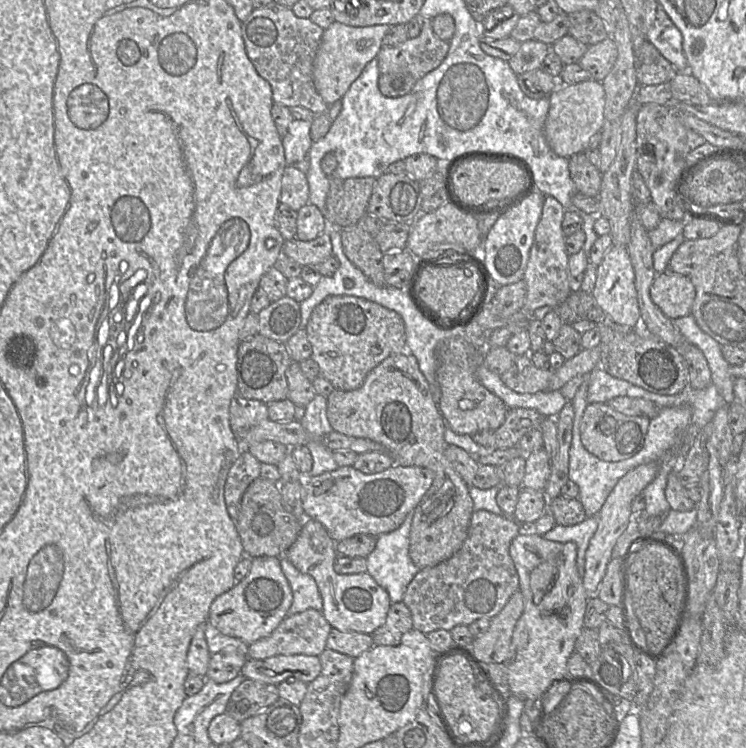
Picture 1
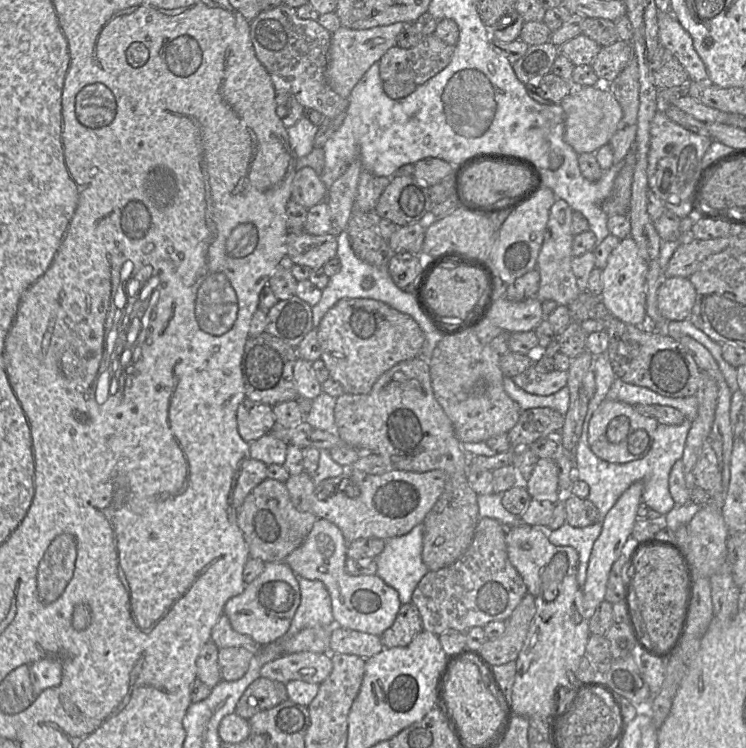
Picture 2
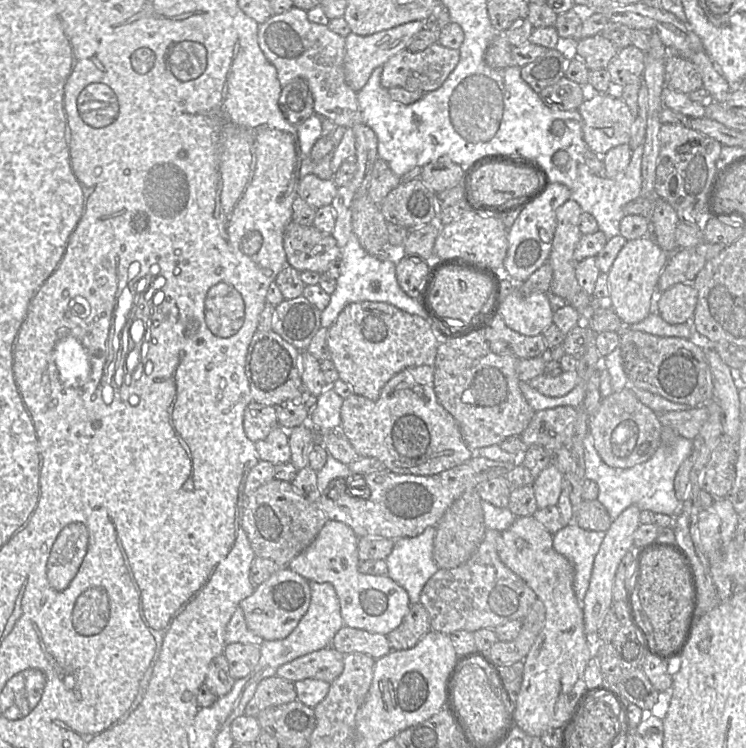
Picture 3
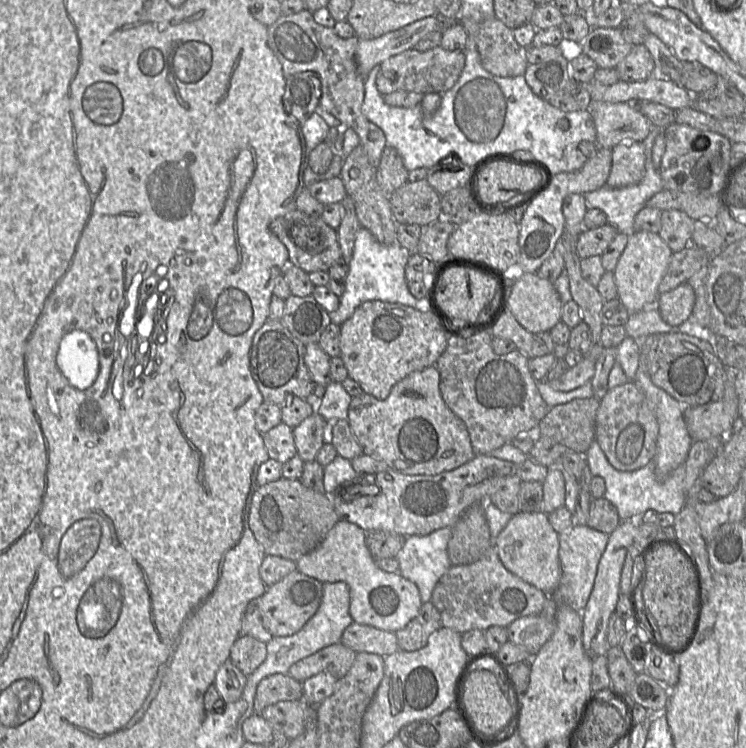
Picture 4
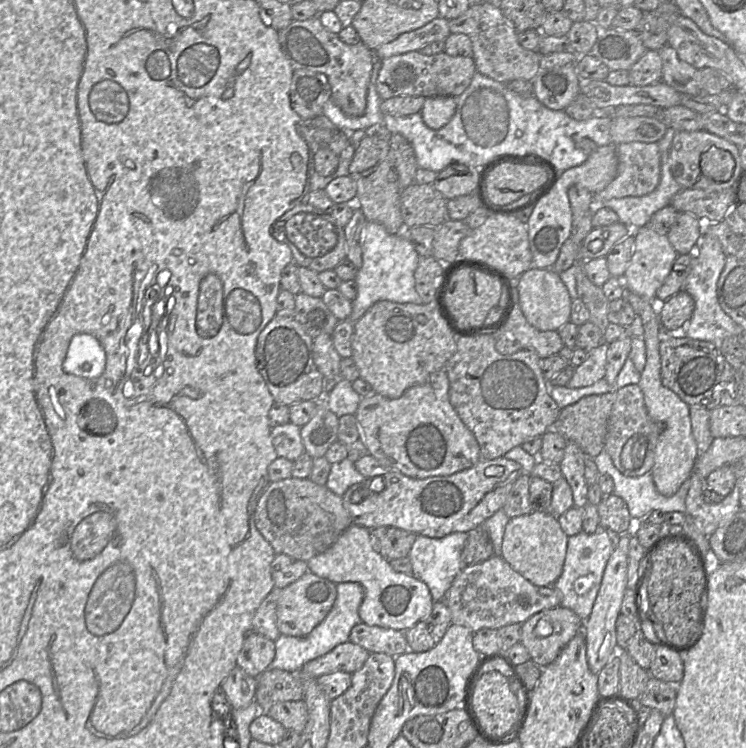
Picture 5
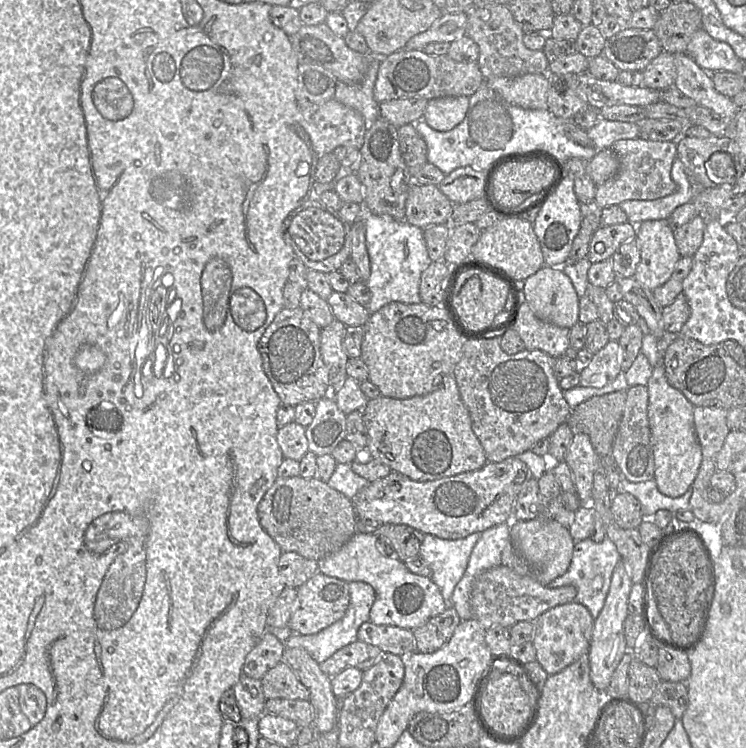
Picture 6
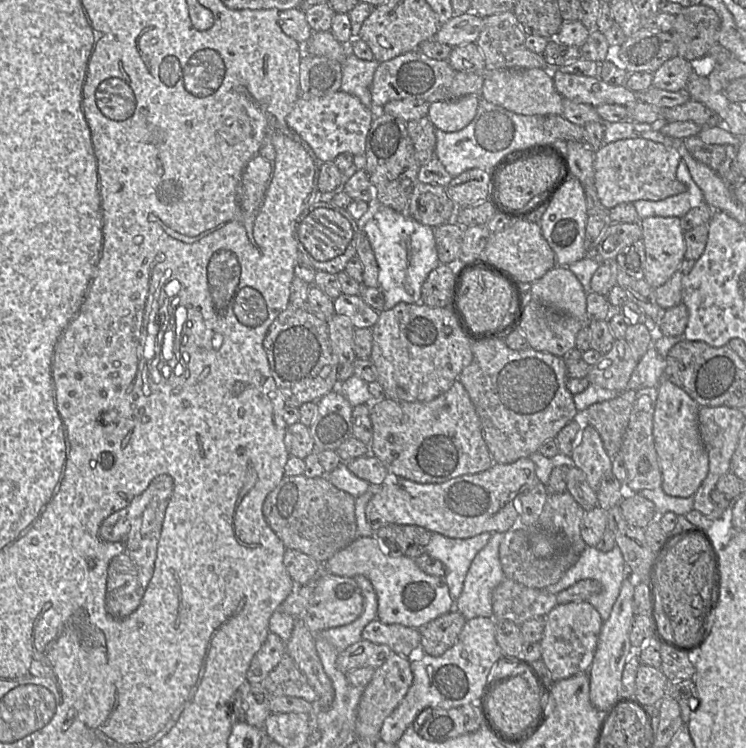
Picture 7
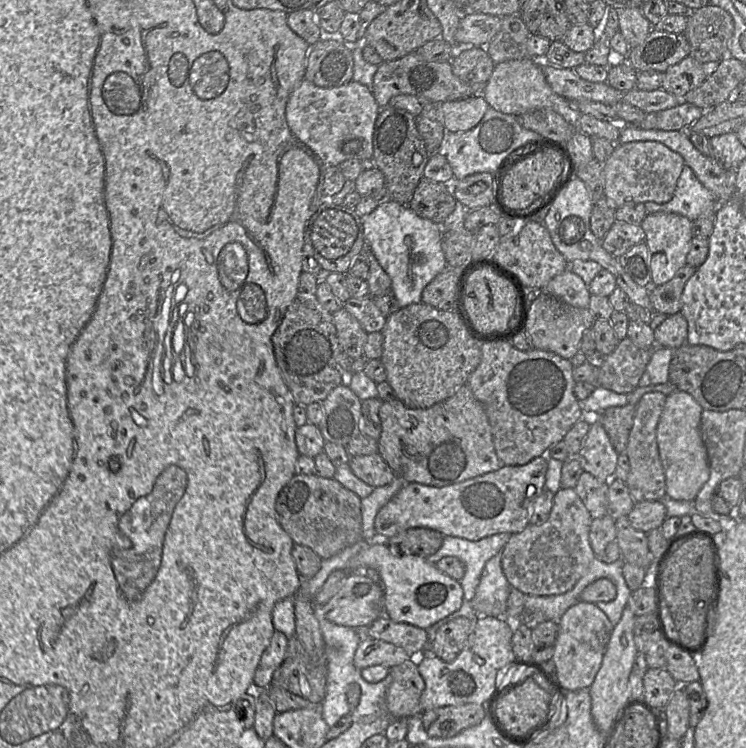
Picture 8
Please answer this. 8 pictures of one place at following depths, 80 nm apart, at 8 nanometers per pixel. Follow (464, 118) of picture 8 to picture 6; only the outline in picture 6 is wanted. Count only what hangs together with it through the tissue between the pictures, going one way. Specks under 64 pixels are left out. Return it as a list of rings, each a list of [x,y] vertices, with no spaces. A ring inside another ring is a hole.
[[[468,96],[434,98],[428,100],[423,118],[434,130],[446,132],[463,121],[468,107]]]

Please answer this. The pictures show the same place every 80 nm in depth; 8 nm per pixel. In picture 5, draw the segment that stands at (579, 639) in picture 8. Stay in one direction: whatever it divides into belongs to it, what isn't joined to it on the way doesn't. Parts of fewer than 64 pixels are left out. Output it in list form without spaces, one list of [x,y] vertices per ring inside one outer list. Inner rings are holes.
[[[558,606],[534,614],[521,625],[520,643],[540,667],[553,662],[582,628],[583,621],[568,608]]]

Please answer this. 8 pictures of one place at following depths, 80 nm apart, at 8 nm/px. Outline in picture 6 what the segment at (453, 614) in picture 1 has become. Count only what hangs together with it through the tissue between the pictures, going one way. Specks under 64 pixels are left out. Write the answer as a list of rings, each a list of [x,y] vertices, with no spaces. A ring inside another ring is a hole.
[[[500,564],[481,572],[470,592],[472,618],[485,629],[493,626],[511,627],[521,621],[535,620],[547,610],[574,602],[577,590],[572,585],[550,588],[540,584],[532,575],[521,575]]]

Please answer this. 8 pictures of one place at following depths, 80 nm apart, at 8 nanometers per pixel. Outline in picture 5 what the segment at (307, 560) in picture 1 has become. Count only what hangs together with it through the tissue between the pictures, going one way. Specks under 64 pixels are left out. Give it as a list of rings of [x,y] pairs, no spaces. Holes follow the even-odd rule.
[[[350,525],[323,553],[307,561],[308,571],[335,584],[356,582],[364,589],[358,609],[361,621],[369,626],[406,631],[428,617],[433,599],[425,583],[413,576],[393,570],[389,561],[371,544],[371,530]]]

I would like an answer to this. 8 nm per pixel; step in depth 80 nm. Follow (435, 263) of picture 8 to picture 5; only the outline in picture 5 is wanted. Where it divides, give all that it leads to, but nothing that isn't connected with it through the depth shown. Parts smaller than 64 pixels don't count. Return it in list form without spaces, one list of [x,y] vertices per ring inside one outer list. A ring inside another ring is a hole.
[[[366,221],[360,233],[362,265],[358,268],[355,283],[357,295],[352,300],[352,312],[345,320],[356,322],[373,304],[379,301],[421,304],[415,290],[414,272],[420,256],[411,241],[402,233],[390,234],[383,225]]]

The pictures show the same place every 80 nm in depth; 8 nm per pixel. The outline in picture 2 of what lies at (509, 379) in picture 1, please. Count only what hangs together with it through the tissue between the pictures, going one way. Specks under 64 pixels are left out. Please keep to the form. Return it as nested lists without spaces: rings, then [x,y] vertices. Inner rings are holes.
[[[532,366],[512,377],[512,380],[528,393],[548,396],[567,386],[568,371],[554,370],[548,373],[540,373]]]

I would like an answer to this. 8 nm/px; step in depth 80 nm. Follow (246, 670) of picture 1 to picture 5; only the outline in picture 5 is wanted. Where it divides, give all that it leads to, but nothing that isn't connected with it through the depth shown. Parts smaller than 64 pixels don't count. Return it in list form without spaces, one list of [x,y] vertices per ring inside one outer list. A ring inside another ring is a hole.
[[[347,641],[337,645],[327,654],[305,663],[299,674],[302,678],[313,679],[334,672],[353,674],[362,668],[369,654],[363,647]]]

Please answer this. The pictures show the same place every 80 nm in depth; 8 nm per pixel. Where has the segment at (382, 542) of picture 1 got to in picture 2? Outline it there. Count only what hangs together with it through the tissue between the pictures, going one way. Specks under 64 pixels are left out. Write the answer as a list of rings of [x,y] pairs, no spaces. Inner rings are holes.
[[[418,524],[403,536],[385,540],[383,551],[373,558],[377,564],[376,575],[397,591],[401,604],[411,603],[414,589],[429,571],[422,560],[423,534],[424,526]]]

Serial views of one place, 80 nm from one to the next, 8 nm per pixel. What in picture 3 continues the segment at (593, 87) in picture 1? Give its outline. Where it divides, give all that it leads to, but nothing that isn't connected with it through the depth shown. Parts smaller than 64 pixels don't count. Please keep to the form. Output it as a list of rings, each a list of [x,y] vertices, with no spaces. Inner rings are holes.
[[[592,92],[578,108],[583,118],[583,138],[598,155],[628,144],[634,116],[619,95]]]

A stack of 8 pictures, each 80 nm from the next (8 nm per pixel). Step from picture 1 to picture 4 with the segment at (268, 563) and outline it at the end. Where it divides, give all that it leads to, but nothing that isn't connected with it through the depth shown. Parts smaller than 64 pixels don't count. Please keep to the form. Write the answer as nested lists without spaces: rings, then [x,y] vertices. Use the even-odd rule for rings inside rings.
[[[297,570],[277,583],[268,586],[258,599],[252,601],[258,607],[263,627],[272,637],[286,637],[298,632],[317,612],[323,595],[323,583]]]

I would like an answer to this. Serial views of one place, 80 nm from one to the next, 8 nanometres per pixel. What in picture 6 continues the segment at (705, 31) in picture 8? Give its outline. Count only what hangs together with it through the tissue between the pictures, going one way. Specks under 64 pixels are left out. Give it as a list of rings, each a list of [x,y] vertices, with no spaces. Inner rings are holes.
[[[691,2],[672,3],[660,11],[653,28],[663,52],[686,53],[696,31],[702,29],[700,10]]]

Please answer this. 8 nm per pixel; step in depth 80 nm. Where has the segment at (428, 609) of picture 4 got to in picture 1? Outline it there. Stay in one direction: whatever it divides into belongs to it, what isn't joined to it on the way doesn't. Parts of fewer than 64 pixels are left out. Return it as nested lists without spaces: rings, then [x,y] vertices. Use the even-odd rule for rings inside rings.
[[[391,603],[383,625],[371,634],[374,645],[396,646],[404,633],[413,629],[412,615],[403,603]]]

